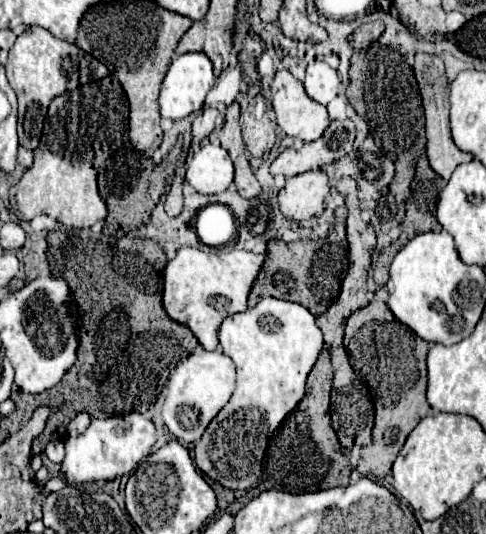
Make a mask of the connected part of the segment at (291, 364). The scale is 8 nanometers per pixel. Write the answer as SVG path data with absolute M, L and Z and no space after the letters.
M264 298L254 308L248 308L246 312L240 314L232 314L222 322L220 346L224 354L230 356L238 368L238 384L230 402L210 422L202 438L194 442L194 462L204 474L220 482L224 488L248 490L262 476L262 458L270 434L278 428L278 424L286 418L286 414L292 412L296 404L302 400L306 390L306 376L312 370L314 362L318 360L324 340L320 328L316 326L314 316L304 306L288 300Z

